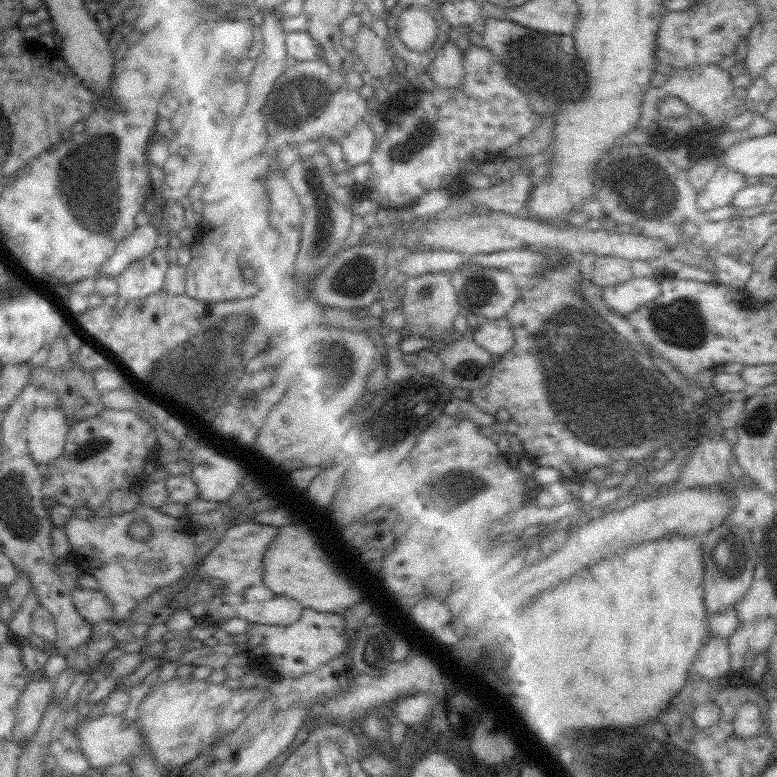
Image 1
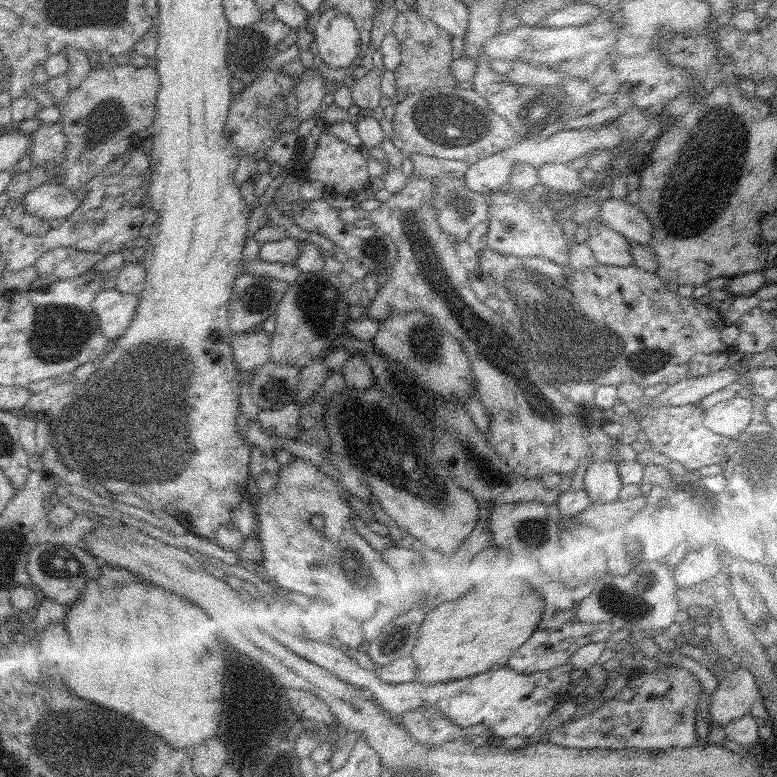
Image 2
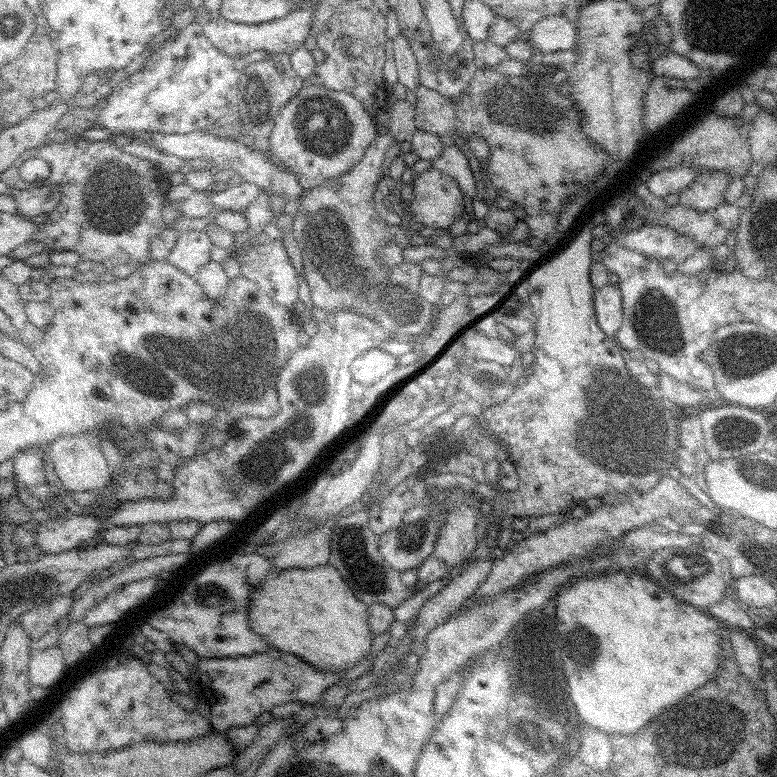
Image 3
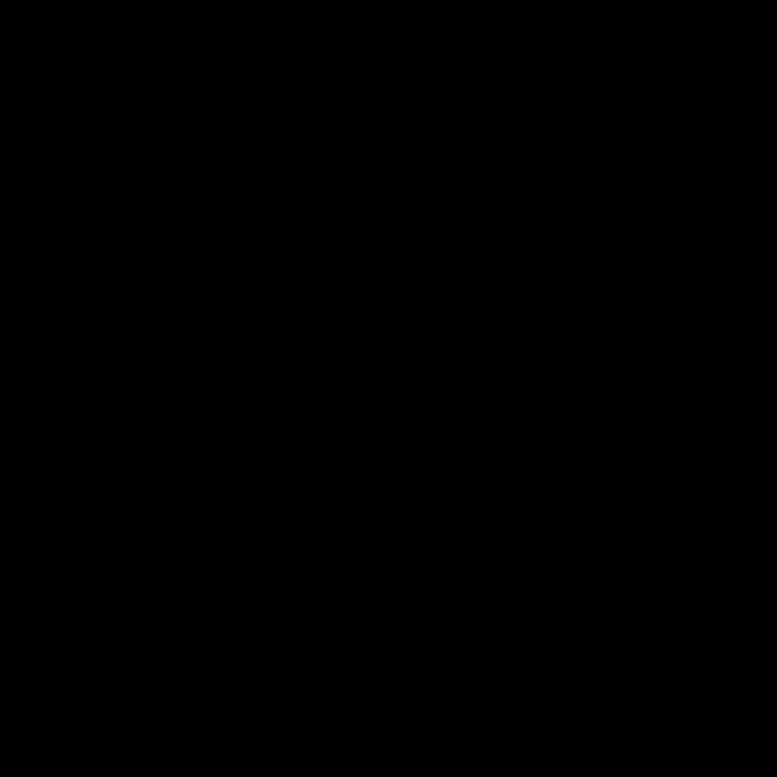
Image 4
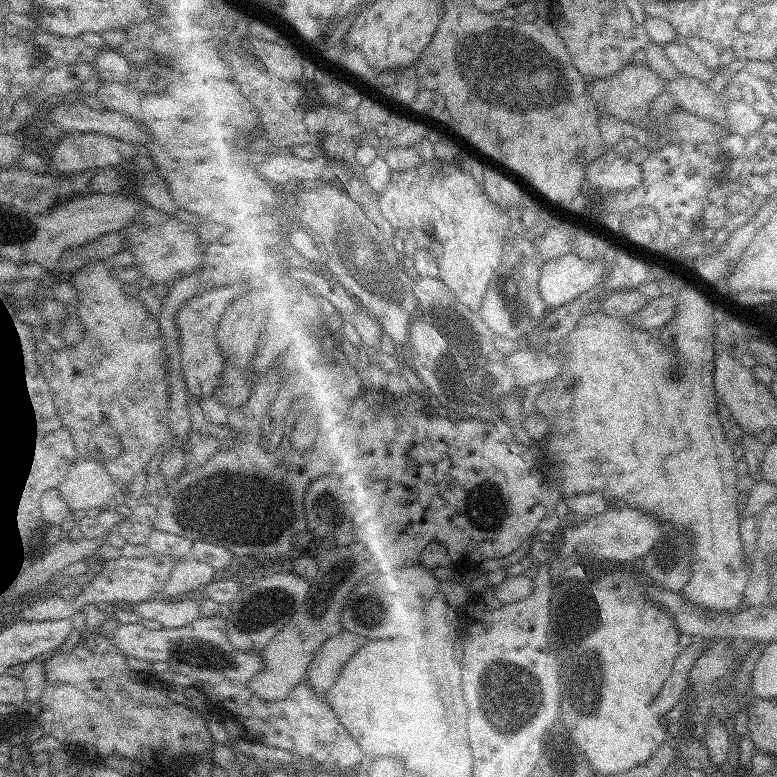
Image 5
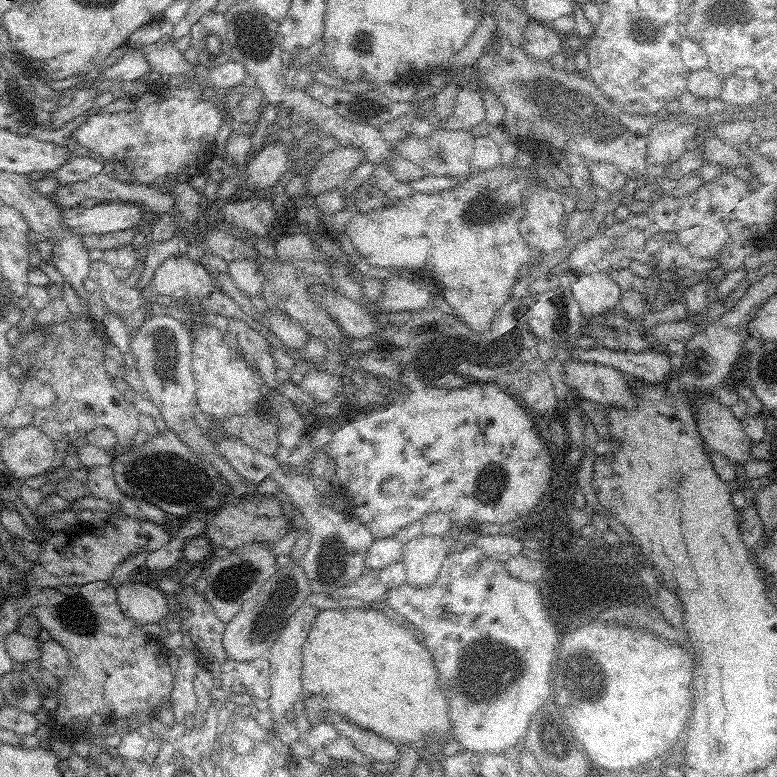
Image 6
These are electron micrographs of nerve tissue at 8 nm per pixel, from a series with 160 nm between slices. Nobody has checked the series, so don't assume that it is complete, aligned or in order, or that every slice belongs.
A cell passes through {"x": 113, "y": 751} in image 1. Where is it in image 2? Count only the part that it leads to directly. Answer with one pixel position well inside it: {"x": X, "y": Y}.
{"x": 733, "y": 698}

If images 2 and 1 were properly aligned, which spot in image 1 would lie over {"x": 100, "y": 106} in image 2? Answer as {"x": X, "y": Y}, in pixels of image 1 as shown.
{"x": 714, "y": 115}

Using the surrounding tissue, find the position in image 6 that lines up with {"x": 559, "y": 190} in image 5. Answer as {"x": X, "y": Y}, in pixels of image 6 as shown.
{"x": 600, "y": 205}

